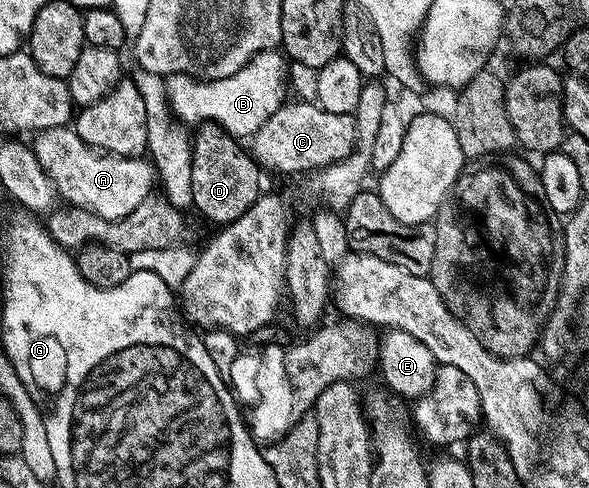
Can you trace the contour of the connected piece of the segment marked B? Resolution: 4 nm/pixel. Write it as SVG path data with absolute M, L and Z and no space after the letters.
M272 50L257 54L241 70L220 80L201 80L179 74L179 84L166 84L171 111L184 125L199 126L210 122L224 128L230 136L250 138L285 103L283 95L287 92L286 63L288 61L282 51Z

